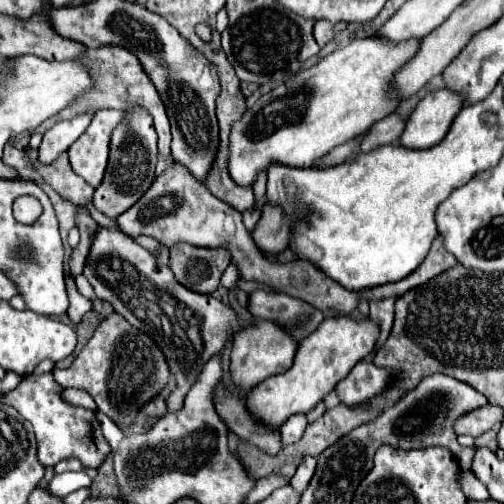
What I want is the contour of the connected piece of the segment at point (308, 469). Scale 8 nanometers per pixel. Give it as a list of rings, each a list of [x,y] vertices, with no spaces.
[[[306,455],[306,457],[300,461],[300,465],[298,465],[298,469],[296,469],[296,473],[294,473],[290,485],[292,485],[298,493],[302,493],[302,491],[308,487],[310,479],[312,479],[312,475],[314,475],[314,469],[316,469],[316,457]]]

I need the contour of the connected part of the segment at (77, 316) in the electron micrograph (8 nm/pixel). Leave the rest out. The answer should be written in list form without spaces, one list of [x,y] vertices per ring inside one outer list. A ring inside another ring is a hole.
[[[68,275],[66,277],[66,283],[68,283],[68,295],[70,295],[70,311],[68,311],[68,317],[74,325],[80,323],[82,315],[92,311],[92,301],[82,297],[78,291],[76,291],[76,285],[74,285],[74,279]]]

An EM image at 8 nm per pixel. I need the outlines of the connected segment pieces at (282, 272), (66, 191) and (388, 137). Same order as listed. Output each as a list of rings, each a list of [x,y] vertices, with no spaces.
[[[176,161],[162,175],[158,175],[154,179],[150,189],[138,199],[138,203],[134,203],[134,207],[130,207],[130,211],[122,213],[116,219],[116,223],[124,235],[128,235],[128,237],[140,237],[140,235],[154,237],[164,247],[172,247],[176,243],[190,243],[196,247],[230,247],[230,253],[234,255],[234,263],[238,263],[242,279],[266,283],[272,289],[288,293],[296,299],[302,299],[328,315],[352,315],[358,307],[360,297],[366,297],[366,299],[400,297],[402,293],[406,293],[406,291],[438,277],[442,271],[448,271],[448,269],[458,265],[458,259],[444,249],[442,237],[438,237],[432,243],[432,249],[430,249],[428,257],[424,259],[424,263],[406,279],[402,279],[398,283],[380,285],[380,287],[374,287],[368,291],[348,291],[342,285],[338,285],[334,279],[330,279],[322,271],[318,271],[310,261],[304,261],[304,259],[294,259],[288,263],[268,261],[256,249],[252,235],[246,231],[246,227],[242,223],[242,213],[232,209],[230,205],[222,203],[214,195],[210,195],[208,187],[204,187],[204,183],[200,183],[184,165],[180,165]]]
[[[28,151],[28,159],[36,165],[38,173],[44,177],[44,181],[58,191],[66,201],[70,201],[72,205],[78,207],[86,207],[86,203],[92,199],[94,189],[72,171],[70,161],[68,161],[68,153],[60,153],[58,159],[52,165],[40,165],[38,163],[38,151]]]
[[[392,113],[386,119],[380,119],[372,127],[372,131],[366,133],[360,149],[362,151],[372,151],[372,149],[376,149],[380,145],[386,145],[386,143],[398,143],[402,131],[404,131],[404,119],[398,113]]]

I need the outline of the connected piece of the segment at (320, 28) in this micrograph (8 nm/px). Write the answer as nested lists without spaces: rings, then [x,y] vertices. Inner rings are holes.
[[[320,19],[320,21],[314,23],[314,39],[316,39],[316,43],[320,47],[324,47],[328,41],[332,41],[334,35],[336,35],[336,29],[334,29],[334,25],[330,21]]]

